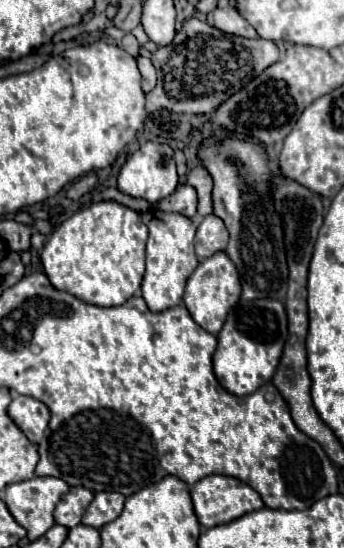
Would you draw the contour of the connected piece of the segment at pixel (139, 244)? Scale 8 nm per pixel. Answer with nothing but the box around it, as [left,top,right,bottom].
[41,201,147,307]

